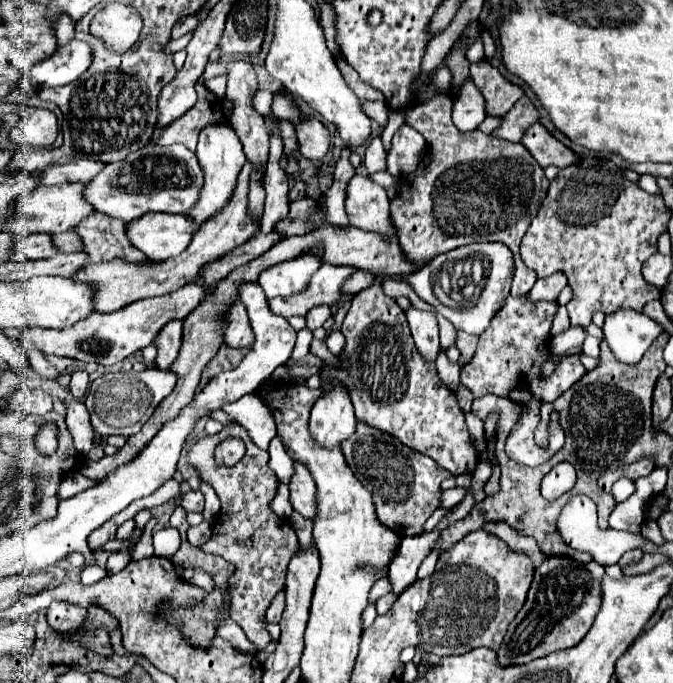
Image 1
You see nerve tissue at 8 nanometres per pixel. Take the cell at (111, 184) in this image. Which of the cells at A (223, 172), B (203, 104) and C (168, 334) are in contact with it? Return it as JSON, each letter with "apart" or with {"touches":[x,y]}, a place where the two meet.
{"A":{"touches":[204,181]},"B":{"touches":[176,143]},"C":"apart"}

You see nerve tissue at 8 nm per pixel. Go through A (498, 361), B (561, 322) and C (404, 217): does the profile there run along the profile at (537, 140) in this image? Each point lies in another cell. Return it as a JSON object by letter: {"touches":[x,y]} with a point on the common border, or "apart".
{"A":"apart","B":"apart","C":{"touches":[531,155]}}

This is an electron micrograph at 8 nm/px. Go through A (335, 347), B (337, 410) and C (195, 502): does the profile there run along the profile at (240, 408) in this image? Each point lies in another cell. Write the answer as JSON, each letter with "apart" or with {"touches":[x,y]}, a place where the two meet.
{"A":"apart","B":"apart","C":"apart"}

